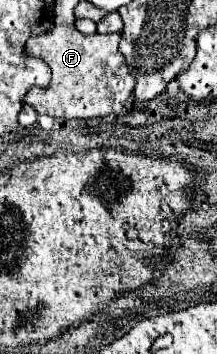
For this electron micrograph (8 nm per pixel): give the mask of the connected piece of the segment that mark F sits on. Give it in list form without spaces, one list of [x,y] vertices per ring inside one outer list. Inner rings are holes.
[[[55,26],[47,34],[33,36],[27,46],[27,54],[41,56],[53,70],[51,84],[47,88],[31,88],[25,104],[31,104],[39,114],[53,118],[97,118],[117,114],[132,95],[136,81],[131,76],[125,58],[119,50],[121,34],[81,34],[75,26]]]

